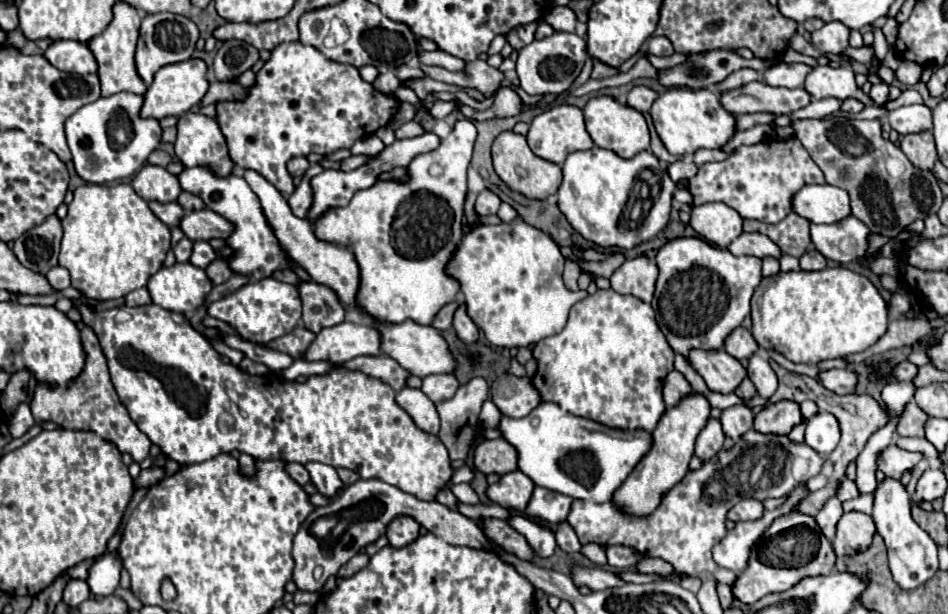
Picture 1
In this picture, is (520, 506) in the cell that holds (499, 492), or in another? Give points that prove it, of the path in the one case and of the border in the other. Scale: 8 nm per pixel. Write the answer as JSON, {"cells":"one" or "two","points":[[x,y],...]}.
{"cells":"one","points":[[509,498]]}

